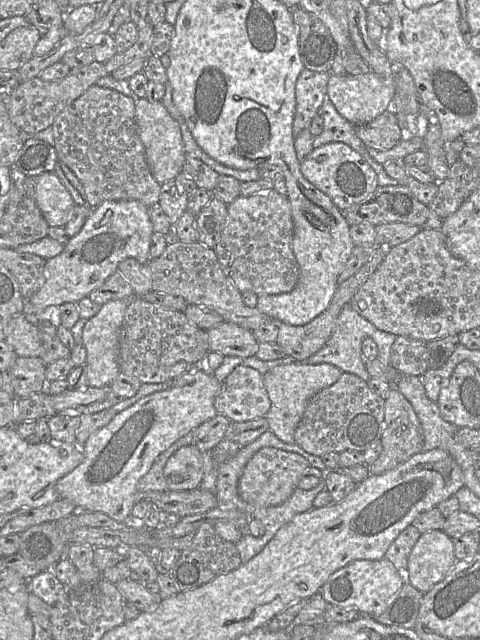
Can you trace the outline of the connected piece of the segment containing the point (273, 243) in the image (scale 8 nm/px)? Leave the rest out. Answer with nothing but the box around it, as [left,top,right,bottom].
[213,188,299,295]

